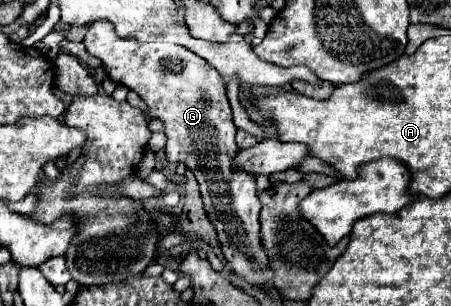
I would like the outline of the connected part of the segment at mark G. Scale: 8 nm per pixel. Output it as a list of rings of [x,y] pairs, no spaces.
[[[95,21],[85,35],[87,51],[97,57],[109,77],[135,91],[147,105],[147,113],[165,123],[167,159],[185,163],[199,181],[205,211],[217,229],[227,265],[247,283],[271,289],[273,273],[259,247],[259,211],[255,177],[235,167],[235,125],[221,75],[185,47],[169,43],[133,43],[115,35],[109,21]]]

